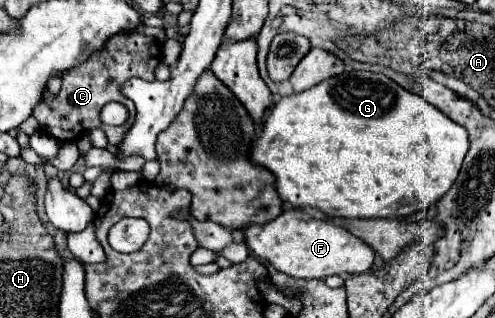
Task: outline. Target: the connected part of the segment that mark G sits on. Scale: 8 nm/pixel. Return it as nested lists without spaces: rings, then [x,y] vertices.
[[[344,71],[342,75],[330,77],[322,83],[318,83],[316,87],[304,91],[304,93],[294,93],[288,97],[282,97],[278,103],[272,105],[268,119],[264,121],[262,129],[258,131],[260,135],[254,139],[252,143],[252,151],[250,151],[250,159],[256,165],[262,165],[266,169],[270,169],[276,175],[276,189],[280,193],[280,197],[284,201],[290,201],[294,207],[314,207],[318,211],[322,211],[324,215],[332,215],[332,217],[348,217],[348,219],[368,219],[368,217],[406,217],[412,215],[414,211],[420,209],[428,209],[430,205],[434,205],[438,199],[442,199],[442,195],[452,187],[452,183],[458,177],[458,171],[462,167],[462,159],[470,147],[470,139],[468,139],[468,131],[454,123],[452,119],[448,119],[440,109],[428,105],[428,101],[424,101],[420,95],[410,93],[406,89],[402,89],[398,83],[394,83],[392,79],[388,79],[382,73],[368,73],[368,71]]]

